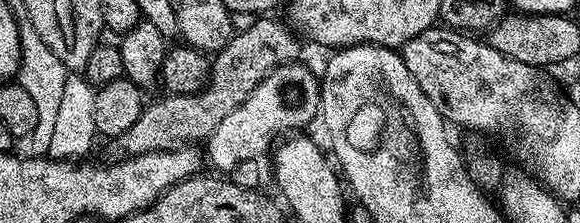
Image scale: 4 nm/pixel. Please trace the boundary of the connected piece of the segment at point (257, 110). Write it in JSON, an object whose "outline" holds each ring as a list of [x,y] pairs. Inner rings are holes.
{"outline":[[[289,63],[280,65],[270,75],[266,75],[266,79],[262,79],[262,83],[258,83],[254,87],[251,95],[241,105],[234,107],[234,111],[230,111],[230,115],[226,115],[226,119],[222,119],[222,123],[218,123],[218,127],[214,127],[212,134],[206,138],[206,146],[208,145],[206,161],[207,164],[209,161],[216,168],[213,170],[231,171],[234,167],[238,167],[238,163],[242,163],[242,159],[263,158],[263,153],[266,152],[265,154],[267,154],[281,135],[288,135],[293,131],[303,130],[300,129],[303,125],[310,124],[314,119],[317,120],[320,112],[321,78],[317,74],[315,77],[306,66],[300,64]]]}

